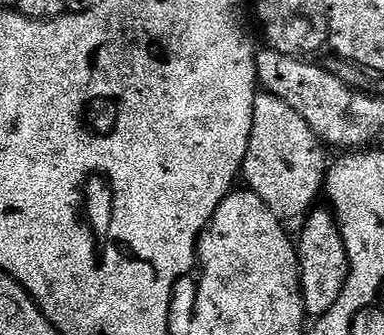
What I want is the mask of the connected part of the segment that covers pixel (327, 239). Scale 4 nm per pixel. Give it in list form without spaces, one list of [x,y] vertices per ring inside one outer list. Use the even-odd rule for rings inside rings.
[[[313,208],[303,218],[304,226],[298,237],[300,254],[300,294],[304,300],[304,312],[309,318],[315,319],[326,315],[334,303],[338,303],[338,295],[342,295],[342,287],[348,278],[348,256],[342,243],[340,226],[336,224],[336,214],[331,208]]]

